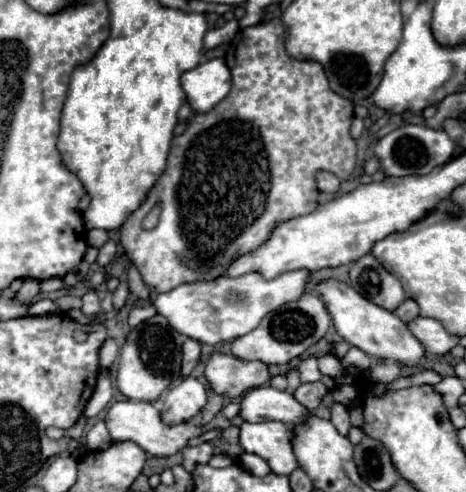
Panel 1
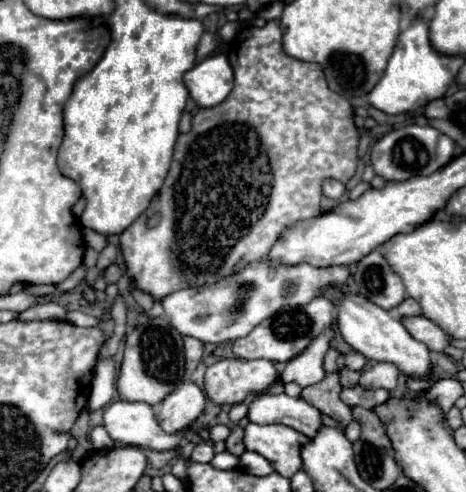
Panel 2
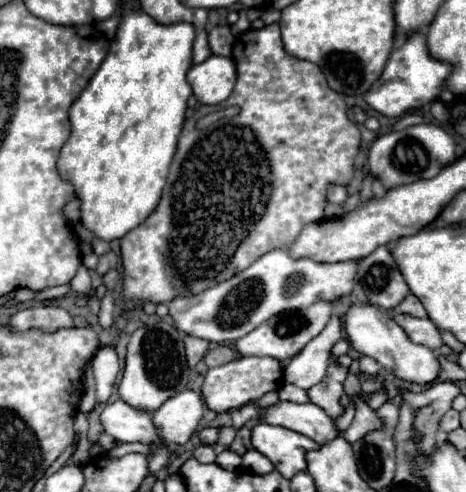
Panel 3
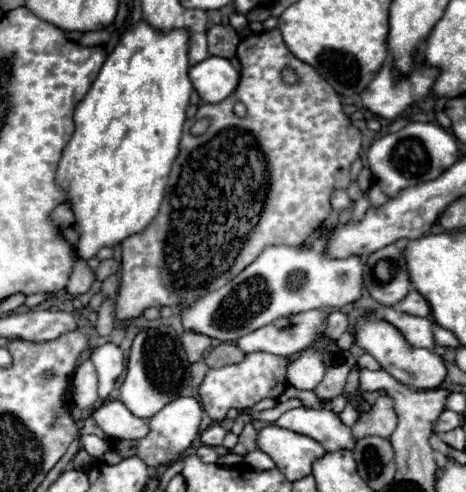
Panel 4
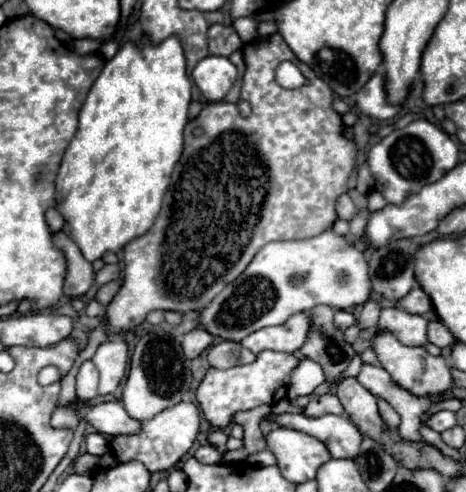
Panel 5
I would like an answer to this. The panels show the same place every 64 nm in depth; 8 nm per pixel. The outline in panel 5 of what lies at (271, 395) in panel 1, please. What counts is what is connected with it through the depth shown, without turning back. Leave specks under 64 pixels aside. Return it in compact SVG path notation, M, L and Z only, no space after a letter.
M280 414L272 418L282 428L294 428L322 440L332 458L356 460L360 454L362 434L346 416L320 416L306 418L304 414Z

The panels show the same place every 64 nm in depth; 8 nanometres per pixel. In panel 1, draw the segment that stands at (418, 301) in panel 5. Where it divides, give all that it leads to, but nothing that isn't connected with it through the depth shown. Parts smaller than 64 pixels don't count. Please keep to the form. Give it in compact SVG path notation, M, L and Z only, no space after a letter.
M404 300L404 302L394 310L394 314L396 314L402 322L410 322L410 320L414 320L414 318L418 316L418 304L416 304L414 300Z

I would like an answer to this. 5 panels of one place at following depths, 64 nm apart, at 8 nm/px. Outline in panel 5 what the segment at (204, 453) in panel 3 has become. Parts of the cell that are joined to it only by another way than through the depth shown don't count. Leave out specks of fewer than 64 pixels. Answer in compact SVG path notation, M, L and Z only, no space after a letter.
M212 444L200 446L200 448L196 450L194 458L196 458L198 462L202 462L202 464L220 464L220 462L222 462L222 454L220 454Z

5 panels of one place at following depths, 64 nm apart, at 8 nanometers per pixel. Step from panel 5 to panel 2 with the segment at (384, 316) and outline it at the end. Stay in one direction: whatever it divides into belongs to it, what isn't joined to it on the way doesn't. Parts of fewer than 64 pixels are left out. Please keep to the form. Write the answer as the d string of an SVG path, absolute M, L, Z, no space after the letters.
M418 316L418 318L400 318L402 326L410 332L410 336L418 342L424 342L428 346L428 350L432 352L442 352L448 346L448 338L446 334L426 316Z

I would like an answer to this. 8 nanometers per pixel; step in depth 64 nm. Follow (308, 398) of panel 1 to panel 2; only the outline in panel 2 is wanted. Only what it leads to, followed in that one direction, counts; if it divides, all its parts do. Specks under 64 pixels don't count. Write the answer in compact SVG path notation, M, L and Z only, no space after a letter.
M338 358L338 370L328 372L326 378L320 384L312 384L302 390L302 398L316 406L322 414L338 420L342 426L346 426L352 420L352 410L340 400L340 370L344 368L344 358Z

